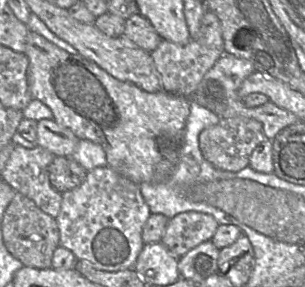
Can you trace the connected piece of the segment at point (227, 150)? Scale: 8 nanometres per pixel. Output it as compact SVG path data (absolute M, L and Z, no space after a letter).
M236 117L229 119L220 119L218 124L211 126L201 132L199 135L199 148L206 161L213 167L222 171L238 172L248 167L249 160L254 149L266 140L262 124L251 118Z

